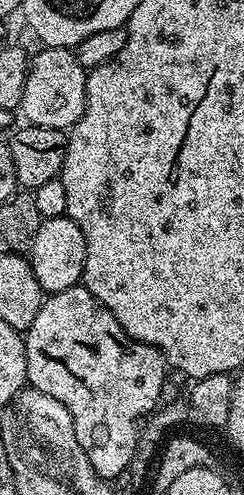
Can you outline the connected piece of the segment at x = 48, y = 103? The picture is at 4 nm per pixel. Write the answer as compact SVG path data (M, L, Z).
M45 48L31 61L19 107L27 123L43 128L71 129L82 118L86 106L88 72L80 65L71 48Z

